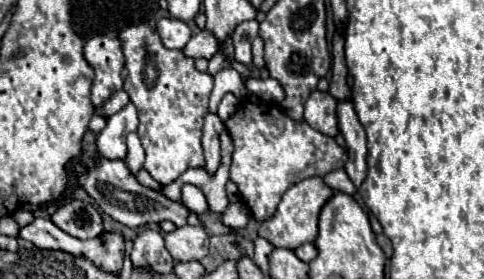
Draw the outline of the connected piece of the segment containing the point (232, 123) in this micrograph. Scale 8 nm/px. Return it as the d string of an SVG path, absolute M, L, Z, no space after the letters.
M246 101L224 125L234 143L230 179L238 185L240 197L258 221L274 215L278 201L288 187L314 175L324 177L326 173L344 167L348 159L346 151L332 137L312 129L306 121L292 121L278 105Z

